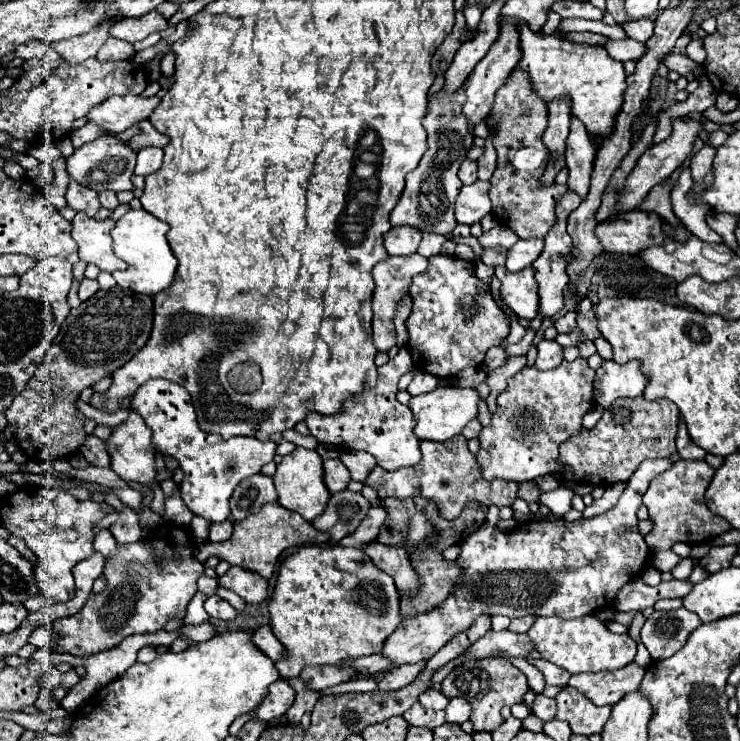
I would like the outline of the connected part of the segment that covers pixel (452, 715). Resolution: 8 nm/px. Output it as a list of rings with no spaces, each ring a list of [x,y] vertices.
[[[450,699],[450,703],[444,709],[444,713],[446,713],[446,721],[464,723],[470,717],[470,705],[464,699]]]

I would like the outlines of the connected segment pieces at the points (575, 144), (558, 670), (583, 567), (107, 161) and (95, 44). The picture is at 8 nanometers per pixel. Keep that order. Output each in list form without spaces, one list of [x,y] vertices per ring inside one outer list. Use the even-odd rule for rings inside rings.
[[[572,121],[570,135],[566,139],[566,167],[570,169],[568,187],[582,199],[588,197],[590,191],[590,175],[594,171],[596,147],[592,145],[584,125],[580,121]]]
[[[528,654],[525,659],[528,663],[536,665],[536,667],[542,671],[542,675],[544,675],[544,679],[546,679],[548,685],[562,685],[562,687],[566,687],[568,677],[570,677],[570,673],[568,673],[566,669],[562,669],[562,667],[550,663],[550,661],[546,661],[546,659],[535,660],[530,654]]]
[[[652,459],[644,461],[640,469],[628,479],[626,489],[622,491],[618,503],[602,515],[592,519],[578,519],[574,523],[562,519],[544,519],[544,521],[526,521],[518,523],[510,533],[498,531],[498,527],[484,523],[472,535],[462,541],[462,553],[458,563],[464,567],[464,575],[460,577],[460,585],[456,583],[450,601],[440,609],[422,613],[420,617],[404,621],[382,645],[380,655],[390,659],[394,665],[416,663],[422,659],[430,659],[438,649],[442,649],[452,635],[462,633],[472,625],[472,621],[480,613],[488,615],[508,615],[508,617],[524,617],[524,615],[560,615],[563,619],[574,619],[601,609],[611,608],[620,587],[624,587],[632,577],[642,573],[644,563],[652,557],[650,547],[644,541],[644,535],[638,531],[638,509],[642,505],[642,497],[650,485],[650,481],[668,469],[672,461]],[[584,553],[598,553],[594,559],[588,559]]]
[[[104,133],[104,135],[96,137],[94,141],[84,143],[66,161],[70,177],[80,181],[82,185],[90,185],[90,189],[96,189],[98,193],[104,189],[132,191],[134,185],[132,185],[130,177],[134,175],[134,165],[136,165],[136,151],[128,145],[128,141],[120,141],[118,135],[114,135],[114,133]]]
[[[104,23],[104,25],[100,25],[98,29],[94,29],[94,31],[86,33],[86,35],[64,39],[64,41],[56,41],[56,43],[52,43],[52,47],[64,61],[76,65],[76,63],[82,63],[84,59],[94,57],[98,53],[98,49],[110,37],[108,29],[110,29],[110,23]]]

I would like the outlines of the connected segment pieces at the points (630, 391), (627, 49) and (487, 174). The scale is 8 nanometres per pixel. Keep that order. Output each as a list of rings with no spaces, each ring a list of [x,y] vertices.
[[[632,359],[624,365],[614,361],[604,361],[596,369],[594,377],[594,399],[604,409],[612,405],[612,401],[620,397],[636,397],[642,395],[648,385],[648,377],[642,373],[642,363]]]
[[[624,39],[624,41],[610,41],[606,45],[610,57],[616,57],[616,61],[638,61],[640,55],[644,53],[644,43],[636,43],[632,39]]]
[[[490,139],[486,141],[486,147],[484,147],[484,153],[482,157],[476,161],[478,163],[478,173],[480,173],[480,179],[488,181],[492,177],[492,173],[496,171],[496,151],[490,143]]]

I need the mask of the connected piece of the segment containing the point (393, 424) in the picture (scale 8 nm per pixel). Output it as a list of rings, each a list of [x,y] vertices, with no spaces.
[[[400,349],[394,359],[380,367],[380,377],[376,387],[366,387],[366,393],[356,395],[344,403],[344,407],[334,415],[308,413],[306,425],[310,433],[322,445],[336,445],[354,451],[366,451],[376,457],[378,465],[386,471],[396,471],[400,467],[414,467],[420,461],[420,441],[414,435],[414,419],[410,407],[396,401],[398,379],[412,369],[412,357],[408,349]]]

